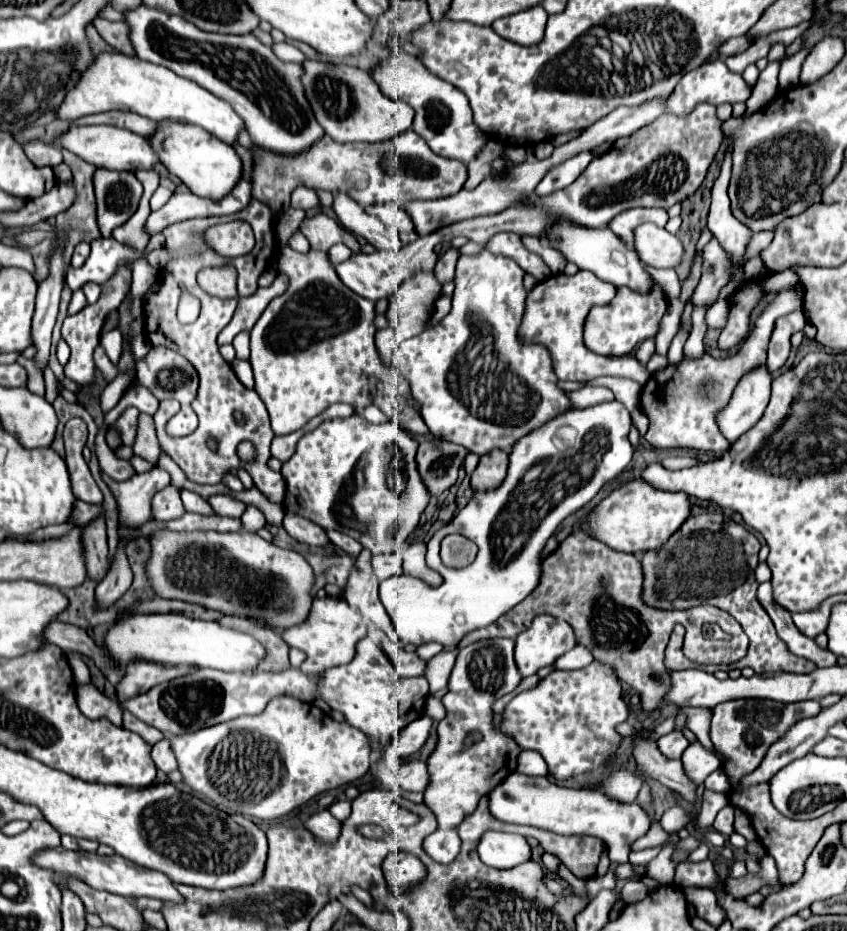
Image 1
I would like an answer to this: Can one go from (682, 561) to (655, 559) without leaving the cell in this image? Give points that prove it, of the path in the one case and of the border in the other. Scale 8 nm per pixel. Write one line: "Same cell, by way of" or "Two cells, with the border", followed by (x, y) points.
Same cell, by way of (668, 565)

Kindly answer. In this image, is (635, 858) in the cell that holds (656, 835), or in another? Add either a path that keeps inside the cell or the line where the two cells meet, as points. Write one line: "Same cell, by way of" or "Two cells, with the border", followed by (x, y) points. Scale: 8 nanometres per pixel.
Two cells, with the border (632, 851), (641, 851), (647, 848), (654, 848), (660, 845), (664, 845)

